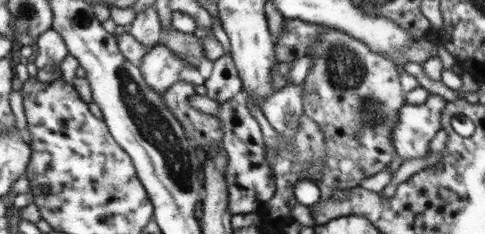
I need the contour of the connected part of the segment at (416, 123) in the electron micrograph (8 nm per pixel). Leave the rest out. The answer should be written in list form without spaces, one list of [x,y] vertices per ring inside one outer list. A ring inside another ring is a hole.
[[[431,93],[423,104],[402,105],[398,123],[394,125],[394,131],[390,131],[396,156],[405,161],[424,158],[428,154],[428,148],[436,132],[442,128],[440,112],[444,112],[444,106],[446,100]]]

